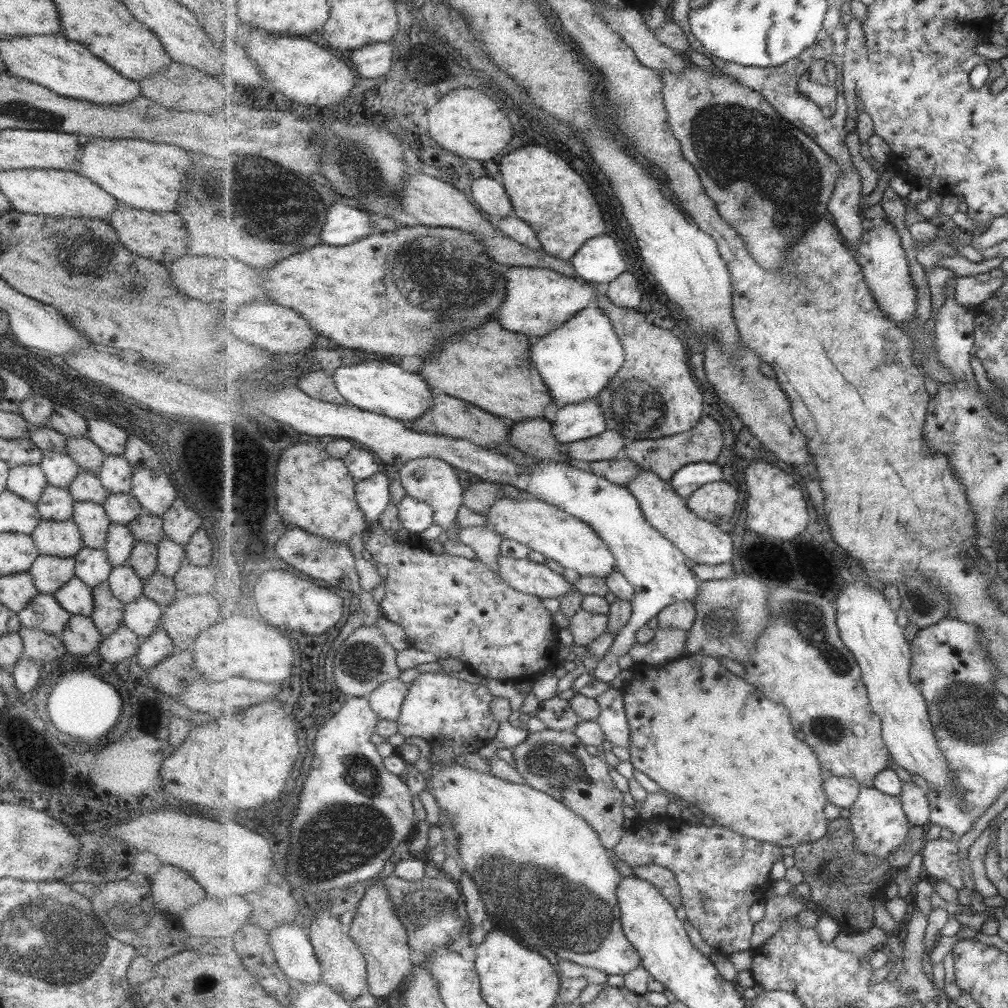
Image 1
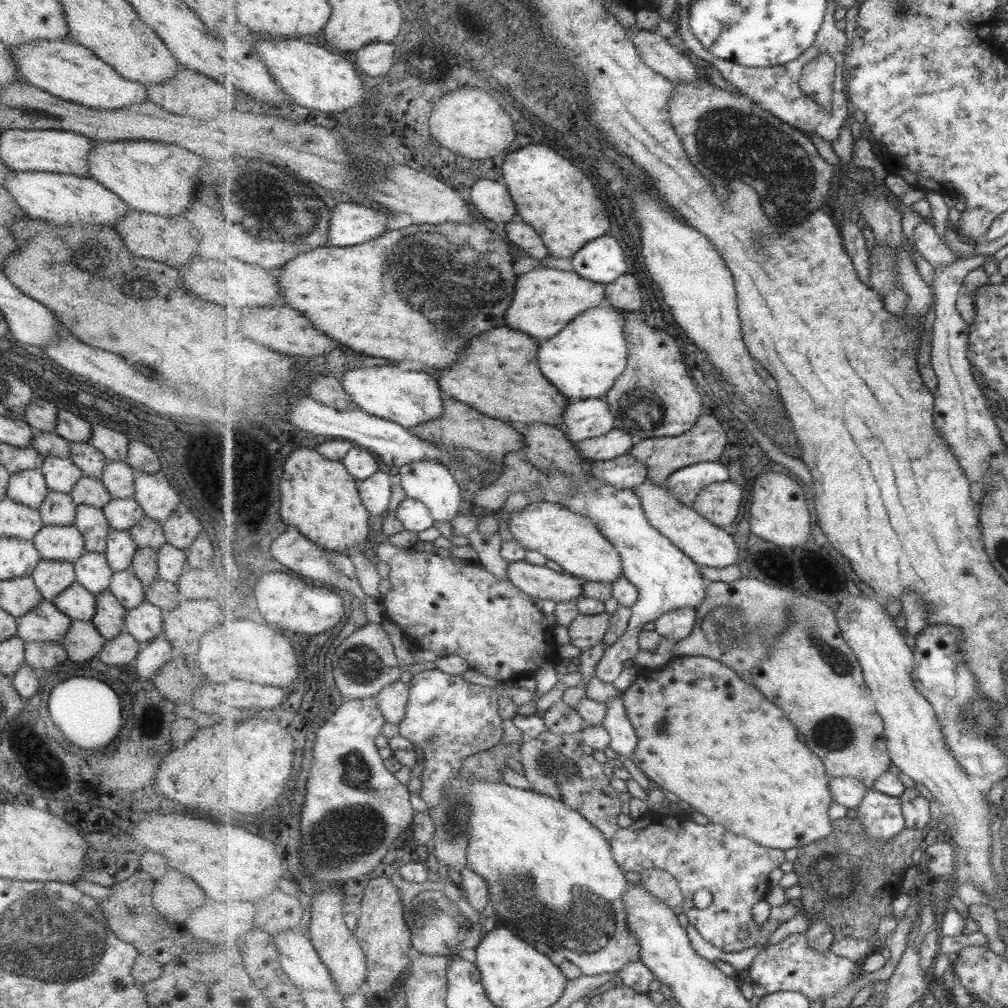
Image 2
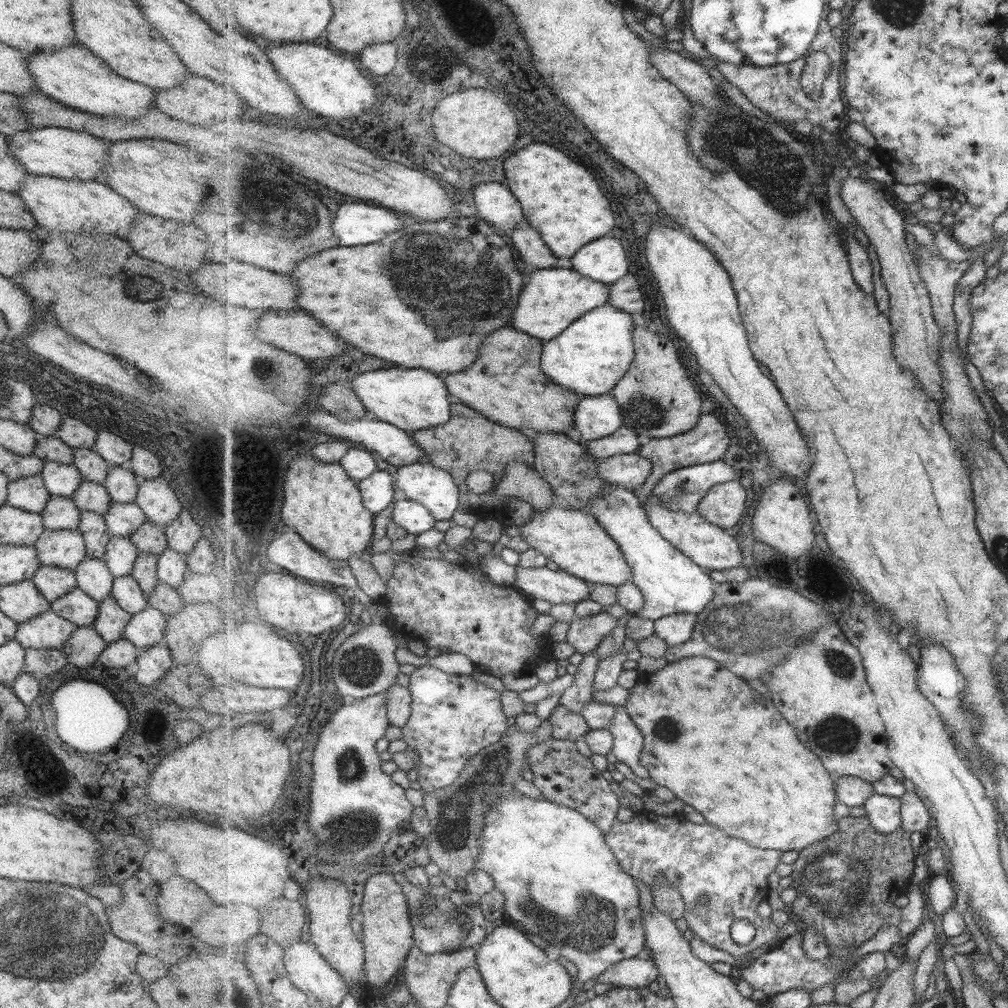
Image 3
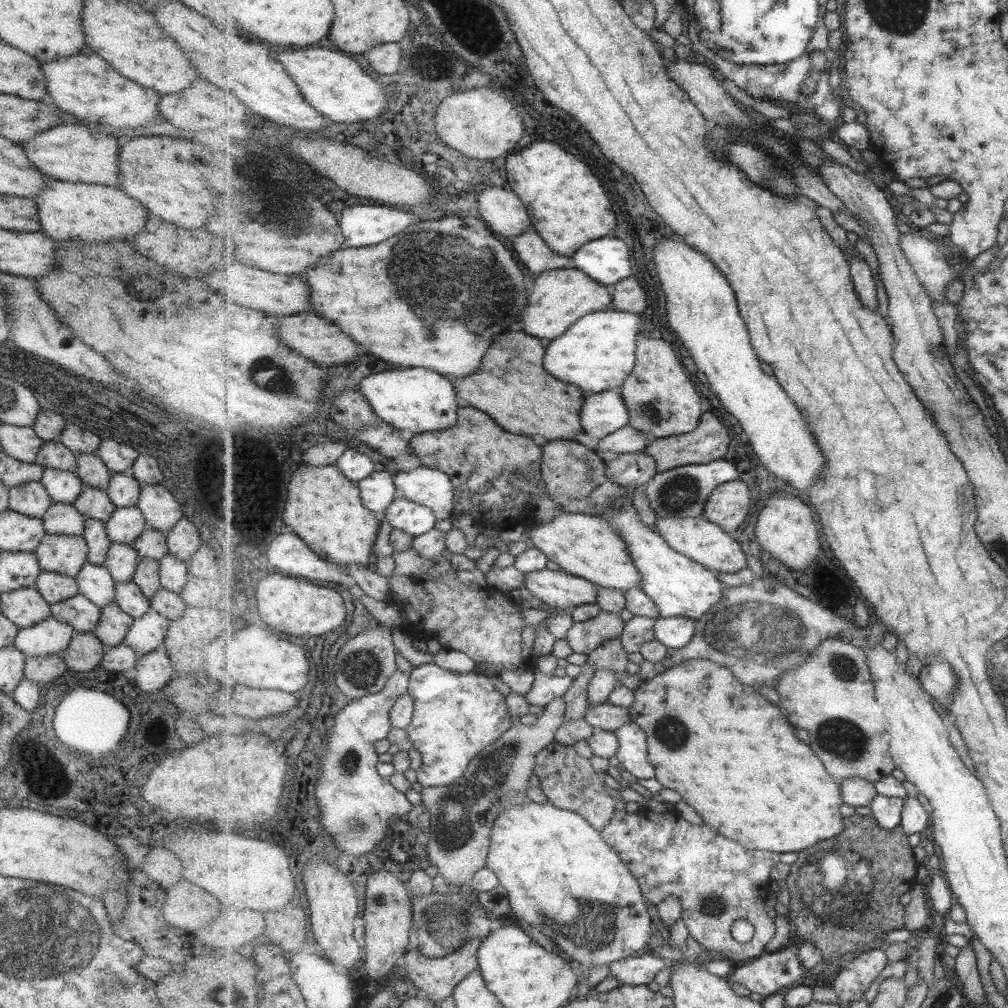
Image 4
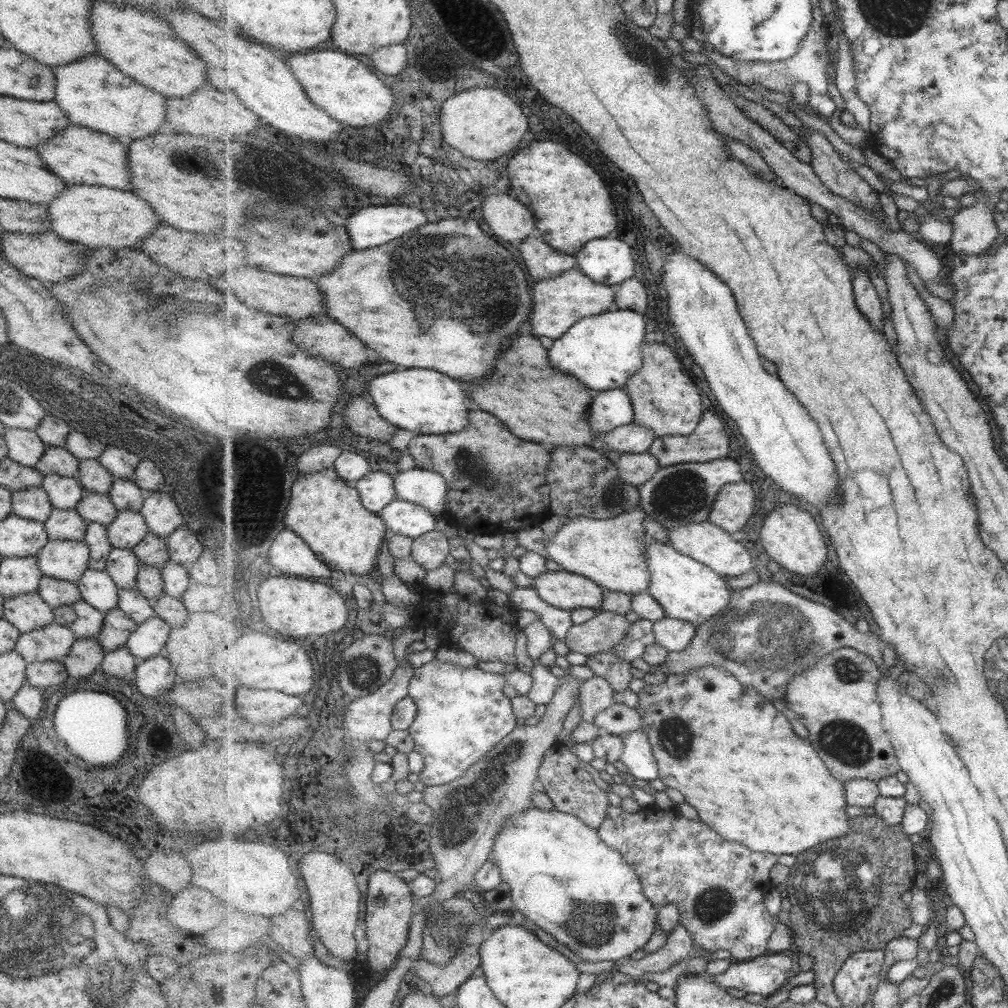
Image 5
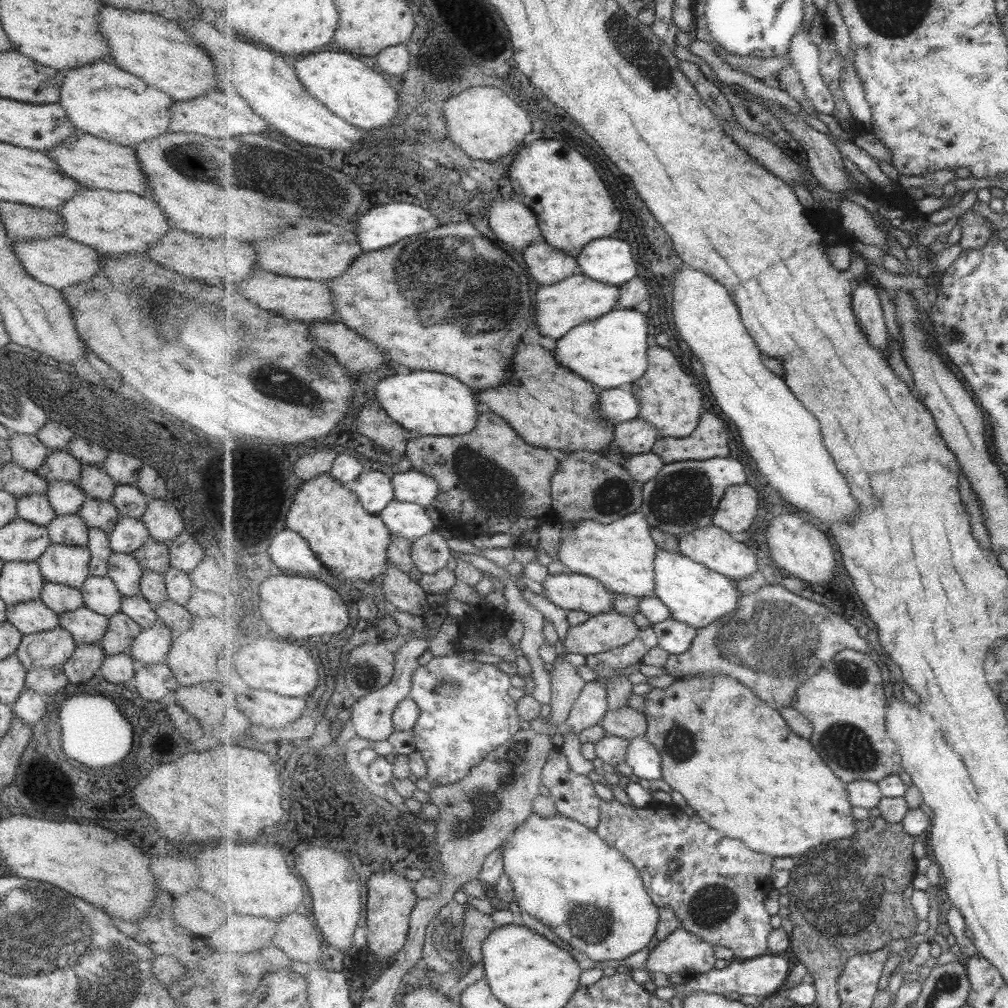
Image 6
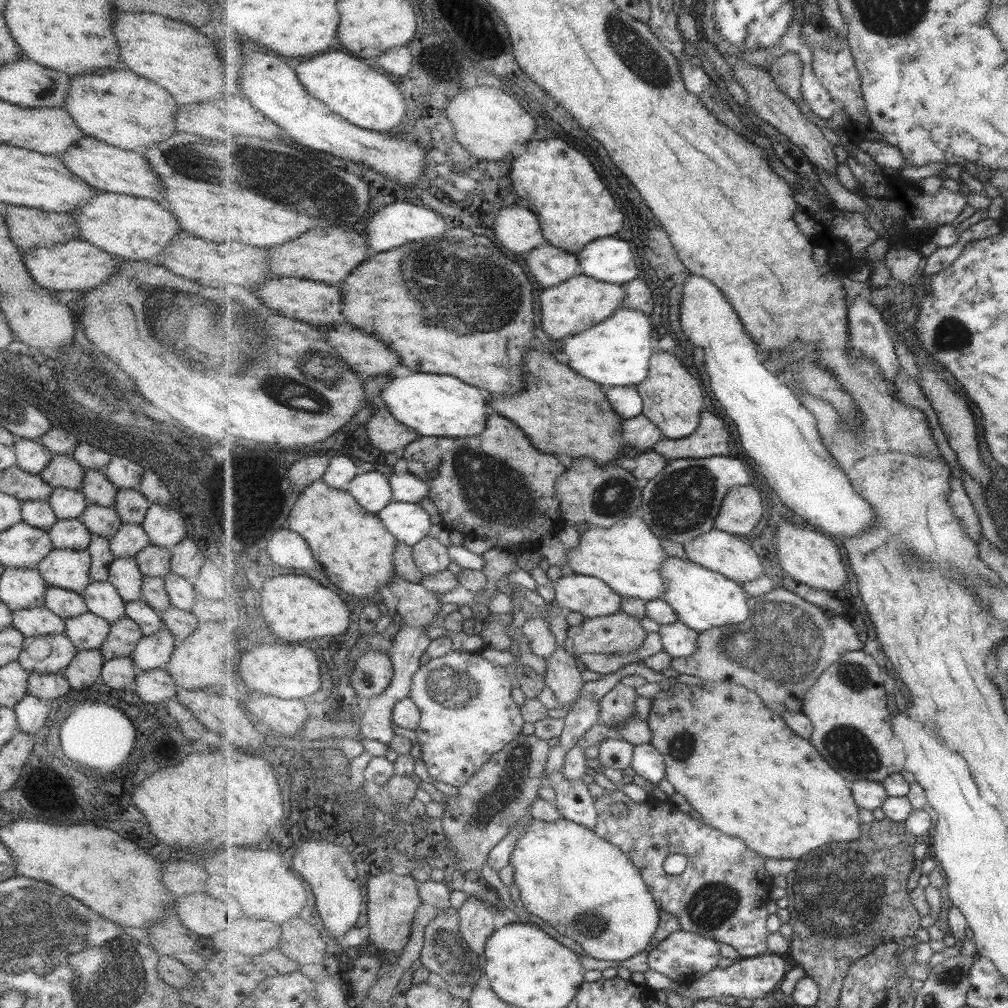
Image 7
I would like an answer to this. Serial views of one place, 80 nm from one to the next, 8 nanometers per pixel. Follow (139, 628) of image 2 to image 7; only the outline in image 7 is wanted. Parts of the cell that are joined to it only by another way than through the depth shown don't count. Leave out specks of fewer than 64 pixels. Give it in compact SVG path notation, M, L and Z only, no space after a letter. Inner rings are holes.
M162 626L149 636L141 636L130 655L130 659L137 668L142 670L165 669L174 646L175 641L171 637L171 633L165 626Z

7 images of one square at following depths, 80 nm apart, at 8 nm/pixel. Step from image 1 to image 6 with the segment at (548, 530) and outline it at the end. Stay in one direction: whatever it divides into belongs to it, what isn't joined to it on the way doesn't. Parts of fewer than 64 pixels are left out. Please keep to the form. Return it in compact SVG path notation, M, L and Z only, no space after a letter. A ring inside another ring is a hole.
M643 512L631 513L611 524L601 524L597 520L583 520L579 525L573 526L572 531L562 539L559 559L575 574L594 577L601 581L607 589L619 595L630 595L641 600L655 596L655 561L659 546L651 536L650 521Z

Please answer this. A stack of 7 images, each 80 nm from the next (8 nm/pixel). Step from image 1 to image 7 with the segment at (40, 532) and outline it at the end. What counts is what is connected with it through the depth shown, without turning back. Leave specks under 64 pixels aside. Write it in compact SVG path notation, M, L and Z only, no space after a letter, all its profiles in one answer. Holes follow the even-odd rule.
M53 548L36 566L47 586L79 595L89 585L90 554L87 550Z

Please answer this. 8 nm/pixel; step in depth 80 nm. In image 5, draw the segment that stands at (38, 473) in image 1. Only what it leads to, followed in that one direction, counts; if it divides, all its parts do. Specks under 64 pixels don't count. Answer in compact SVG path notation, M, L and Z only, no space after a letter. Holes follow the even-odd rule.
M40 486L12 491L10 497L12 513L19 518L45 522L52 509L46 492Z

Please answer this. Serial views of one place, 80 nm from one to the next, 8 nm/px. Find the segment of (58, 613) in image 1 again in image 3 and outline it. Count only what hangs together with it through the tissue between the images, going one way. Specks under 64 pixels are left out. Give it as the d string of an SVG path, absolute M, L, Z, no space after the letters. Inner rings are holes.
M48 609L27 620L27 623L19 623L16 626L14 640L23 649L59 650L75 629L75 624L55 616Z

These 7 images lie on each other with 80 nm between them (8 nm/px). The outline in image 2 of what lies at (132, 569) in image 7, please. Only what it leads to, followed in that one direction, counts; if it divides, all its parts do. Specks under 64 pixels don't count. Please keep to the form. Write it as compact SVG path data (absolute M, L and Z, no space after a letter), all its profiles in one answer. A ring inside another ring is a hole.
M111 529L107 535L106 549L103 553L112 573L128 569L137 549L129 531Z

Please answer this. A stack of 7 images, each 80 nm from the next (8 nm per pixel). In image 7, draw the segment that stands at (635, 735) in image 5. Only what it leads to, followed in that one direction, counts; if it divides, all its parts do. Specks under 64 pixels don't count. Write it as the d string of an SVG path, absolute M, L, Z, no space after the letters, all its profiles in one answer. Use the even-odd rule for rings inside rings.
M651 743L636 746L632 768L651 783L659 784L667 776L664 756Z

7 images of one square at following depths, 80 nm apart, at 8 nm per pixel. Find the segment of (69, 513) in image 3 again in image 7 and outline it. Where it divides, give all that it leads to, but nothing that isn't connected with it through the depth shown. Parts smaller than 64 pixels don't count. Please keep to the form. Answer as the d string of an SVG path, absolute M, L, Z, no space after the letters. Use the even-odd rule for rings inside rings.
M78 518L56 519L48 530L52 548L69 548L86 550L90 543L91 533Z

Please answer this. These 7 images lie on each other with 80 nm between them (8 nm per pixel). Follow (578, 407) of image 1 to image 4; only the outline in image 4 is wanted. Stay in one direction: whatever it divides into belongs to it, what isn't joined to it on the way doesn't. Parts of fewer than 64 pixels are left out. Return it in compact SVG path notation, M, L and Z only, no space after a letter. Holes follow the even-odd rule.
M616 389L589 394L582 416L584 432L600 440L630 424L630 409Z

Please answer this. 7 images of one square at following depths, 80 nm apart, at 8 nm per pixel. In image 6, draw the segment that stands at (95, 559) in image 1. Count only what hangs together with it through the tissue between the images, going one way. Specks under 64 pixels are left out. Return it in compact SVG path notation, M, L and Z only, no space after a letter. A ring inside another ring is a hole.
M88 575L79 591L83 605L96 614L109 618L120 610L121 595L107 576Z

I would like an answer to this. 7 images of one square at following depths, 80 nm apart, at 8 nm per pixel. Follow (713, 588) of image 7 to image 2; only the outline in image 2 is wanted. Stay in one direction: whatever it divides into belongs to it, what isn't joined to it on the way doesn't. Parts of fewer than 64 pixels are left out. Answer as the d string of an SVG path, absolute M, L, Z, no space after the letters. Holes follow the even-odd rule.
M554 470L548 477L548 482L540 484L540 492L547 493L550 490L557 494L565 508L594 521L621 553L624 577L639 590L639 601L631 607L632 618L627 632L607 648L597 666L596 677L604 683L613 684L623 674L625 662L635 659L641 653L639 639L645 630L645 624L656 622L673 610L684 607L699 609L707 599L710 582L703 578L702 566L651 524L642 500L634 489L617 488L595 476L591 476L580 488L574 488L564 472Z

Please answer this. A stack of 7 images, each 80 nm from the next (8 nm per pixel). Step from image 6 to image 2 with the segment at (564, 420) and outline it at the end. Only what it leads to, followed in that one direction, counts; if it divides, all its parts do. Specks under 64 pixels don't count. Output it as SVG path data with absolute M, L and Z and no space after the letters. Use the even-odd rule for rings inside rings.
M505 325L476 336L464 358L439 370L440 377L437 380L445 396L463 401L479 409L485 416L495 417L509 424L522 422L533 426L542 422L555 427L561 426L571 400L563 396L542 373L537 360L540 346L535 340L530 334Z

